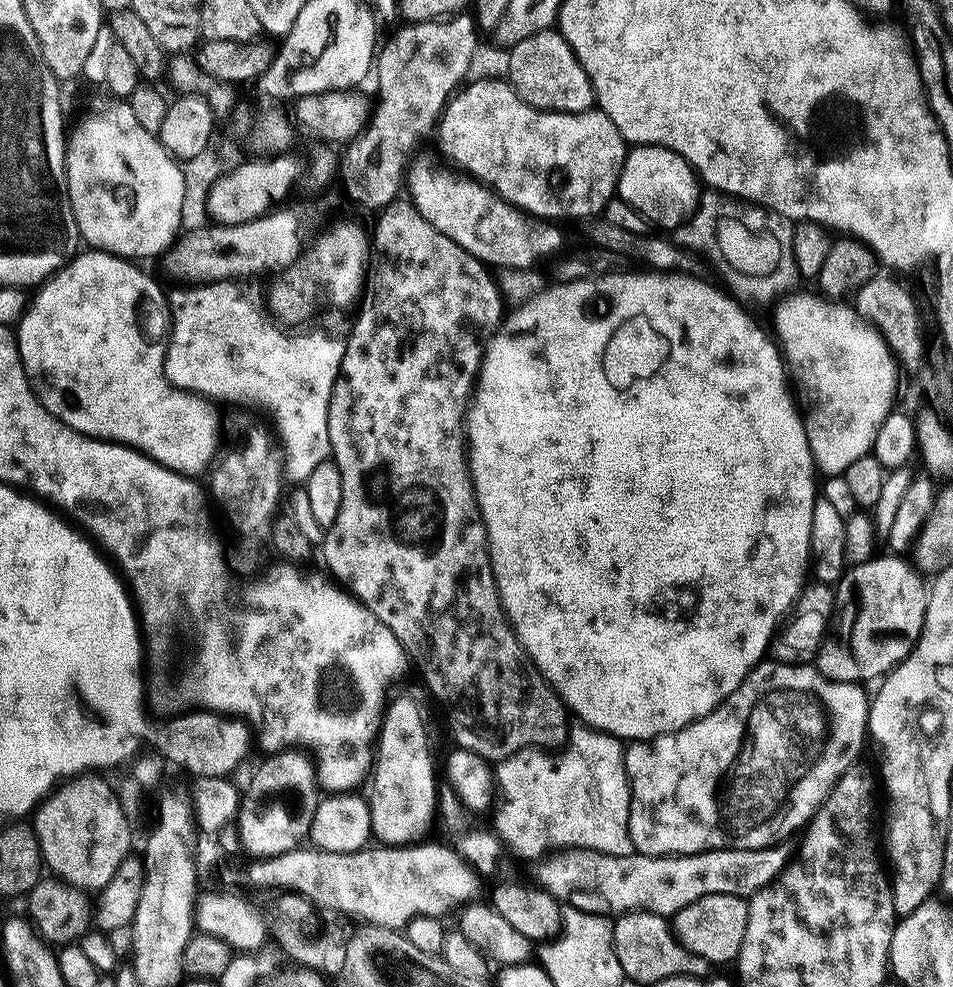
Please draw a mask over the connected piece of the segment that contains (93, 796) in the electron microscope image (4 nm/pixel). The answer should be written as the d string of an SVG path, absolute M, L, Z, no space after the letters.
M83 775L69 783L72 784L69 788L61 787L45 799L34 812L34 831L47 871L49 868L53 877L84 894L96 894L104 889L133 851L134 828L128 823L125 805L100 776L103 775Z

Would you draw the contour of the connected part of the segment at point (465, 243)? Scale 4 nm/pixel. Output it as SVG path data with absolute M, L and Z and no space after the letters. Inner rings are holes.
M412 170L406 176L406 192L412 205L426 222L430 222L430 226L434 226L434 230L442 230L446 238L458 242L462 250L493 269L536 268L539 260L550 259L563 246L564 236L555 223L543 218L531 220L515 203L507 204L502 197L483 188L480 185L483 183L467 179L427 176L424 172Z

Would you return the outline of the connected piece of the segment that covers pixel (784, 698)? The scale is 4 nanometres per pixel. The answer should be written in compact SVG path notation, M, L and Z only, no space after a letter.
M765 658L765 659L763 659L763 660L761 660L761 661L760 661L760 663L759 663L759 664L757 664L757 665L756 665L756 667L755 667L755 668L753 668L753 670L752 670L752 672L751 672L751 673L750 673L750 674L749 674L749 676L748 676L748 677L746 677L746 678L745 678L745 679L744 679L744 680L743 680L743 681L742 681L742 682L741 682L741 683L740 683L740 685L739 685L739 686L738 686L738 690L734 690L734 691L733 691L733 692L732 692L732 693L731 693L731 694L730 694L730 695L729 695L729 696L727 696L727 697L726 697L726 698L725 698L725 700L723 700L723 701L722 701L722 703L720 703L720 704L719 704L719 706L718 706L718 707L717 707L717 708L715 708L715 710L714 710L714 711L712 711L712 712L711 712L711 713L710 713L710 714L706 714L706 715L705 715L705 716L703 716L703 718L701 718L701 719L700 719L700 720L695 720L695 722L693 722L693 723L692 723L692 724L687 724L687 726L686 726L686 727L685 727L685 728L683 728L683 729L682 729L682 730L678 730L678 731L677 731L677 732L667 732L667 733L666 733L666 734L662 734L662 735L661 735L661 736L653 736L653 737L652 737L652 739L651 739L651 740L638 740L638 741L635 741L635 742L632 742L632 743L629 743L629 744L628 744L628 745L627 745L627 747L625 747L625 750L624 750L624 765L625 765L625 766L626 766L626 774L627 774L627 775L628 775L628 785L629 785L629 786L630 786L630 790L631 790L631 791L632 791L632 797L631 797L631 798L630 798L630 818L629 818L629 819L628 819L628 829L629 829L629 830L630 830L630 838L631 838L631 839L632 839L632 846L633 846L633 849L635 849L635 851L636 851L636 852L637 852L637 853L639 853L639 855L642 855L642 856L689 856L689 855L690 855L690 854L698 854L698 853L699 853L699 852L713 852L713 851L714 851L714 850L718 850L718 849L719 849L719 848L733 848L733 849L734 849L734 850L758 850L758 849L759 849L759 848L772 848L772 847L773 847L773 846L775 846L775 844L783 844L783 843L785 843L785 841L787 841L787 840L788 840L788 839L789 839L789 838L792 838L792 837L788 837L788 836L792 836L792 835L794 835L794 834L795 834L795 832L796 832L796 831L798 831L798 830L799 830L799 828L800 828L800 827L802 827L802 828L801 828L801 829L803 829L803 828L804 828L804 827L805 827L805 825L807 825L807 824L808 824L808 823L809 823L809 821L811 821L811 818L812 818L812 815L814 815L814 814L815 814L815 812L816 812L816 811L817 811L817 810L818 810L818 809L819 809L819 808L820 808L820 807L821 807L821 806L822 806L822 802L823 802L823 801L824 801L824 799L825 799L825 798L826 798L826 797L828 797L828 796L829 796L829 794L830 794L830 793L831 793L831 792L832 792L832 791L833 791L833 790L834 790L834 786L835 786L835 785L836 785L836 783L838 783L838 781L840 781L840 780L841 780L841 779L842 779L842 777L843 777L843 776L844 776L844 775L845 775L845 774L847 774L847 772L848 772L848 769L849 769L849 768L851 768L851 767L853 767L853 765L855 765L855 764L856 764L856 763L857 763L857 761L859 761L859 760L856 760L856 759L858 759L858 758L859 758L859 756L860 756L860 751L862 751L862 750L863 750L863 748L864 748L864 740L865 740L865 744L866 744L866 737L867 737L867 736L868 736L868 706L869 706L869 703L870 703L870 696L869 696L869 693L867 693L867 694L866 694L866 693L864 693L864 692L863 692L863 690L862 690L862 689L863 689L863 687L861 687L861 685L860 685L860 684L847 684L847 683L846 683L846 682L838 682L838 681L837 681L837 680L828 680L828 679L827 679L827 678L825 678L825 677L824 677L824 676L823 676L823 675L822 675L822 673L821 673L821 672L820 672L820 669L819 669L819 668L817 668L817 667L815 667L815 666L813 666L813 665L812 665L812 664L811 664L811 663L806 663L806 664L782 664L782 663L780 663L780 661L779 661L779 660L777 660L777 659L775 659L775 658Z

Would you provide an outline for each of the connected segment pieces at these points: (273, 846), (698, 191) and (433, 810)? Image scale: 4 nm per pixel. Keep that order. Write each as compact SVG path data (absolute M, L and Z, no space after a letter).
M280 750L269 760L264 760L253 774L252 789L246 792L238 817L240 843L243 851L249 852L252 858L267 858L277 856L283 852L293 851L305 843L306 837L312 830L312 819L316 813L318 803L318 768L300 753L300 750Z
M638 144L627 149L620 181L616 184L619 199L624 200L638 214L642 214L649 225L660 230L675 230L696 213L702 195L702 181L674 150L657 144Z
M400 696L389 708L387 705L374 752L375 768L376 781L370 795L373 837L388 846L404 846L419 841L432 820L434 824L438 812L438 783L428 750L424 716L414 697Z

